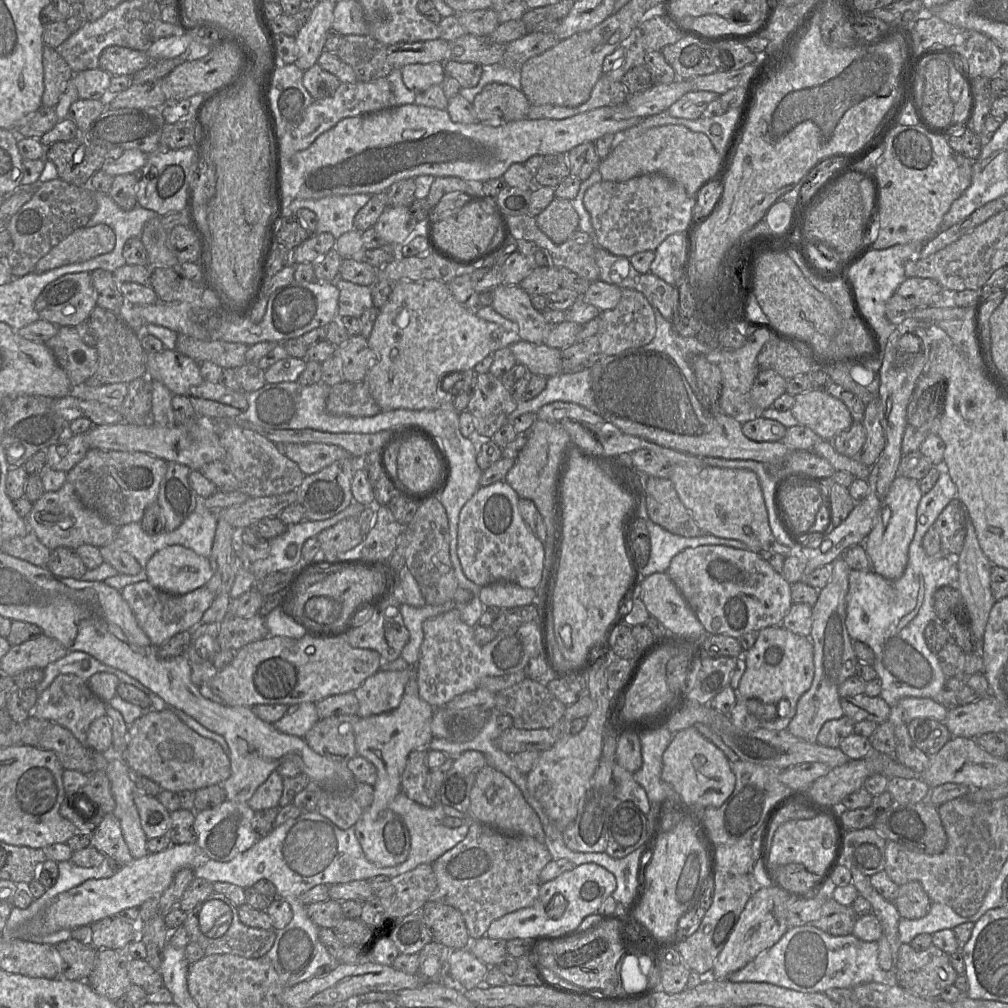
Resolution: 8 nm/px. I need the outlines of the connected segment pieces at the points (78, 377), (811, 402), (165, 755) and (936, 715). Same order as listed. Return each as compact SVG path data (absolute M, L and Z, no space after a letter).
M61 326L45 344L73 385L85 383L98 367L97 349L83 342L79 327Z
M825 390L798 394L791 408L798 424L814 431L821 440L831 441L854 423L847 406Z
M153 707L128 727L124 761L135 776L146 777L162 790L181 792L222 784L231 774L230 759L219 743L187 726L168 707Z
M904 697L894 709L894 718L903 719L906 723L915 718L929 718L943 722L948 709L931 698Z

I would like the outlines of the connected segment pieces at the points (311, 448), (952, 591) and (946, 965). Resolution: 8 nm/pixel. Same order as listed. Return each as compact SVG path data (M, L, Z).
M275 443L305 475L314 474L335 461L352 457L342 447L324 443Z
M943 586L934 594L934 609L937 617L942 622L950 635L950 640L957 644L965 654L981 654L983 640L978 640L973 634L971 618L958 588Z
M901 943L897 946L895 972L898 986L922 998L939 998L941 991L954 984L957 976L949 961L949 954L934 945L916 951L909 944Z

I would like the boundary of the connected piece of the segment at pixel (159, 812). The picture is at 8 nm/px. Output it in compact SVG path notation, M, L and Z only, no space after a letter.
M135 790L133 800L146 838L168 836L171 827L171 812L157 800L157 797L147 796Z

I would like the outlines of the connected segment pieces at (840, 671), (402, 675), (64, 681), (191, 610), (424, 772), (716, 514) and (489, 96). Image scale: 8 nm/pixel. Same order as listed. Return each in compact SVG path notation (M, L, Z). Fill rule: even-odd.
M841 557L837 558L830 567L831 578L827 585L819 591L818 600L812 608L810 640L814 659L813 680L810 688L797 701L795 716L787 727L792 735L809 743L817 742L817 735L825 722L845 715L838 689L847 678L856 674L858 665L853 640L848 634L845 623L846 596L851 568Z
M416 667L400 671L379 670L354 691L359 702L357 715L369 717L397 708L411 676L416 676Z
M61 674L47 689L39 693L31 715L59 724L69 730L81 744L87 746L89 726L97 718L106 715L107 705L92 692L87 681L73 674Z
M147 580L127 585L121 594L132 610L139 627L156 648L179 632L193 630L201 623L204 613L216 597L206 585L192 592L177 595L154 587Z
M416 749L409 753L401 777L401 791L411 800L432 807L438 802L437 795L427 788L430 768L427 765L429 749Z
M673 466L669 479L678 496L698 527L706 534L719 538L734 539L752 548L753 552L770 550L770 544L776 541L769 526L763 492L757 475L748 469L721 467L683 467Z
M489 83L471 103L477 121L498 126L524 120L531 104L521 90L501 83Z

